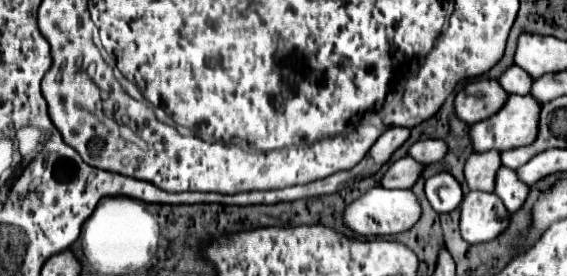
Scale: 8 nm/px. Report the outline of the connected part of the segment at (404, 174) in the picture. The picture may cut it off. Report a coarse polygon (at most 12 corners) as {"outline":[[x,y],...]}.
{"outline":[[404,157],[382,179],[386,189],[412,189],[424,165]]}

